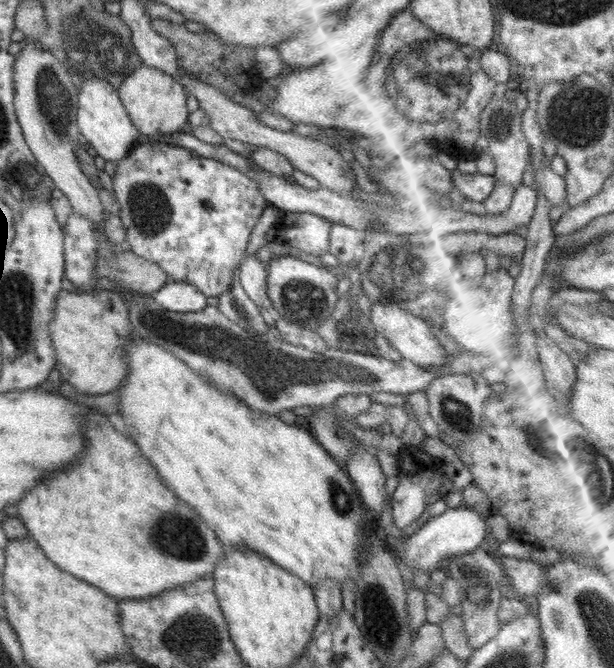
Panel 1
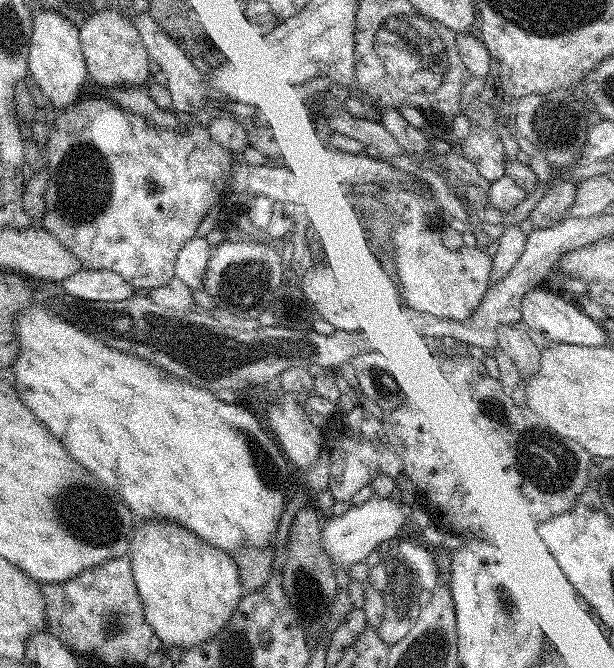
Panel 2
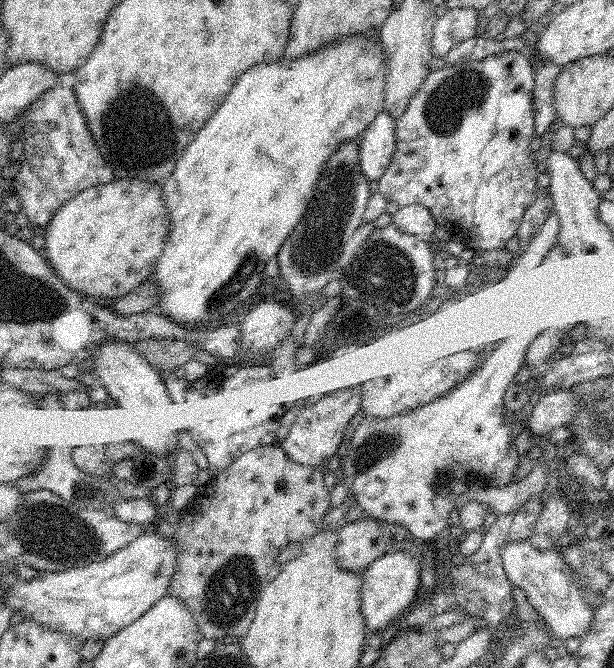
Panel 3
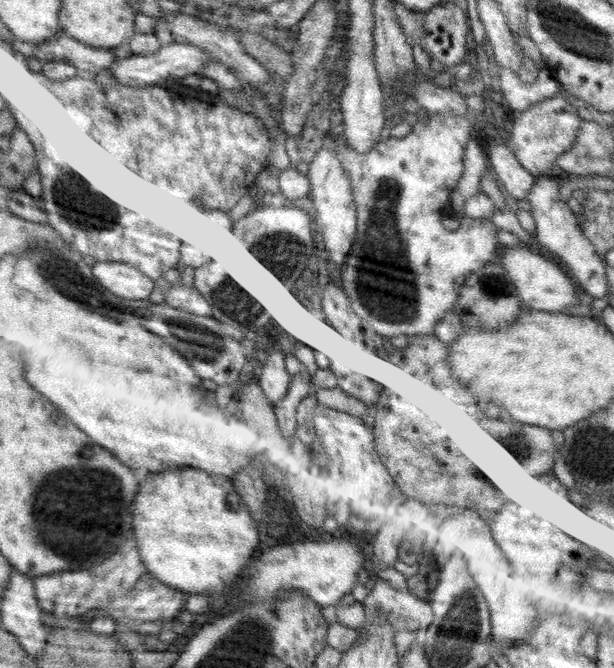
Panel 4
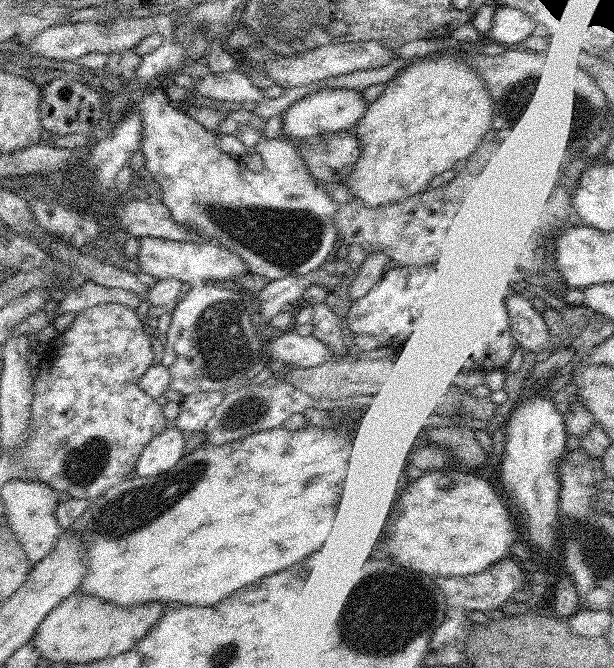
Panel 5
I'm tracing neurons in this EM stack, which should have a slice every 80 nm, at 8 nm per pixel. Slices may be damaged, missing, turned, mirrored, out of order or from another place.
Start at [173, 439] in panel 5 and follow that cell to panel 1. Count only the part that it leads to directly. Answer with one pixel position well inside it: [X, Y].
[174, 296]

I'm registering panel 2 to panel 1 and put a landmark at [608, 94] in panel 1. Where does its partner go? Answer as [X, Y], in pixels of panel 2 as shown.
[585, 105]

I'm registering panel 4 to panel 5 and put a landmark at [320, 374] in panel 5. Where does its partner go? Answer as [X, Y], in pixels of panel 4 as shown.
[259, 392]

